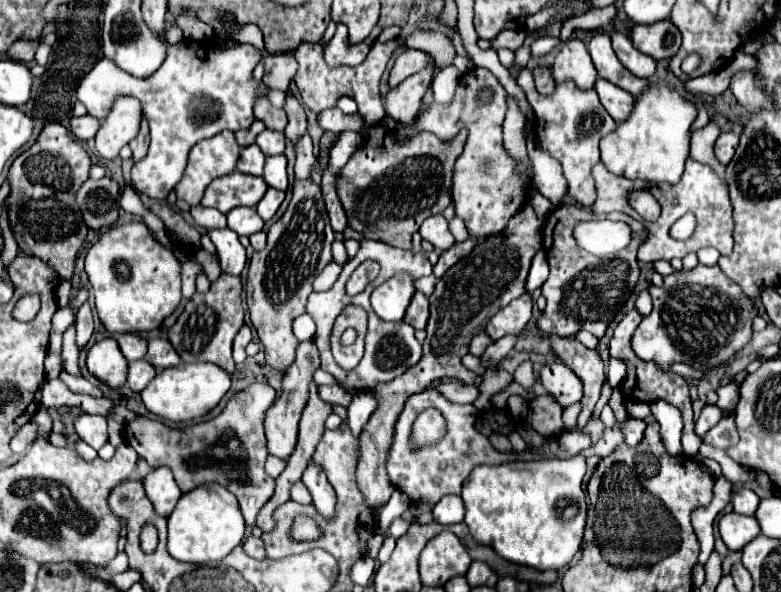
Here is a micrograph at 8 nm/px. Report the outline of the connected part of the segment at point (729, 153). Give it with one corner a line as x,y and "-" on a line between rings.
720,133
718,141
714,145
714,153
716,153
718,161
724,163
724,165
728,165
728,161
736,153
736,145
738,145
738,135
736,133

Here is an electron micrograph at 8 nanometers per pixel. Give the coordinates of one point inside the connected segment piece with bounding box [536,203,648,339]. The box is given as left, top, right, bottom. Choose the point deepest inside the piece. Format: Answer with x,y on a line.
583,292

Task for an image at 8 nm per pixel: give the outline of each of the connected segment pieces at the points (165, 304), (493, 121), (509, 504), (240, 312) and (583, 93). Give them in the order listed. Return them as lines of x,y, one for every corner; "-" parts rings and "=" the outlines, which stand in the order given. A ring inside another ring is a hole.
128,221
106,231
86,255
86,275
96,297
98,317
110,333
158,329
182,299
182,265
152,237
144,221
=
476,67
466,73
456,89
456,95
466,99
454,101
450,113
458,113
464,117
464,125
468,125
468,141
462,155
454,167
454,185
452,199
456,207
456,215
464,219
468,233
474,237
488,237
500,233
508,219
526,203
526,189
522,189
520,179
514,175
514,161
502,147
502,121
506,113
506,91
498,83
498,79
484,67
-
480,91
492,91
488,103
478,103
=
584,457
478,465
462,485
466,507
464,523
478,543
492,547
506,561
540,571
560,571
570,565
584,535
584,473
=
222,273
212,285
208,293
196,293
184,307
182,315
168,329
168,341
180,355
184,363
210,361
226,369
234,371
232,359
232,341
240,327
244,325
244,307
242,307
242,279
=
527,67
522,69
516,83
522,87
524,95
528,97
534,113
536,113
536,137
540,141
540,147
548,151
550,157
554,157
564,171
564,177
570,187
570,197
574,197
580,205
592,207
596,201
596,185
592,181
592,167
600,159
598,141
612,133
616,127
616,121
606,113
606,109
600,105
598,95
594,89
576,89
572,81
556,83
556,89
552,95
544,97
538,95
534,89
534,80

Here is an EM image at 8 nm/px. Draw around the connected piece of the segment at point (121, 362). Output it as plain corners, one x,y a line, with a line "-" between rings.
108,337
98,341
90,351
86,359
88,371
100,379
102,383
110,387
120,387
126,383
126,373
128,373
128,361
118,349
118,343

